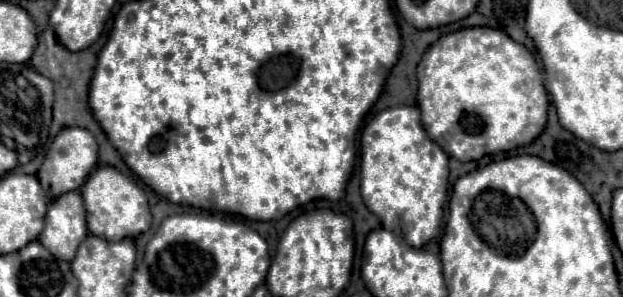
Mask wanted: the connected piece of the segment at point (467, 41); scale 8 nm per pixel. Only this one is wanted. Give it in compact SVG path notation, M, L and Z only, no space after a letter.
M463 28L441 36L417 64L417 105L425 132L461 162L533 142L545 128L549 96L535 56L495 28Z

